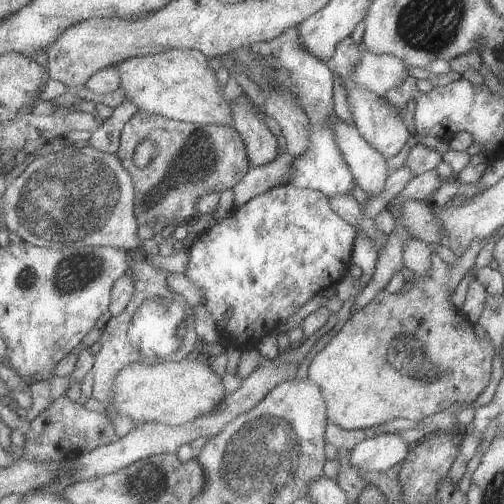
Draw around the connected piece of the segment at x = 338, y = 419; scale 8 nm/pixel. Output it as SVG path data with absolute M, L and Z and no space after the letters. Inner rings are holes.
M495 231L488 239L475 239L475 242L472 242L472 245L468 246L464 255L459 258L458 264L446 264L437 253L433 253L431 270L426 275L414 273L412 270L404 267L401 272L404 275L405 283L412 283L412 288L410 288L410 290L406 290L402 294L389 294L386 290L378 292L376 297L360 311L356 311L348 322L342 326L337 336L334 336L334 338L328 342L327 346L314 356L314 360L312 360L308 368L308 378L322 390L323 400L327 407L327 419L332 420L334 424L348 431L365 430L369 427L388 423L393 419L409 419L413 422L417 422L427 418L429 415L446 411L453 404L470 405L477 400L490 383L492 367L497 364L496 350L487 334L484 338L478 338L473 328L474 325L461 310L458 310L458 308L454 306L452 297L455 289L460 282L462 282L465 275L471 269L474 269L479 252L491 238L497 236L497 232L498 231Z

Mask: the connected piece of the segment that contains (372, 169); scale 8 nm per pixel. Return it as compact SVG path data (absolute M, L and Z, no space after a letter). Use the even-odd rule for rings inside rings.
M336 114L329 127L335 130L339 150L343 153L356 184L367 194L379 194L391 172L385 157L360 135L354 125L341 122Z

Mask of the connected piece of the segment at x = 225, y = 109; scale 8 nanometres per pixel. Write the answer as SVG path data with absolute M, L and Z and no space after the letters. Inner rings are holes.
M169 49L142 57L131 57L115 65L120 87L138 111L174 121L197 125L231 124L230 103L222 98L224 85L219 85L216 71L208 65L209 58L197 49Z

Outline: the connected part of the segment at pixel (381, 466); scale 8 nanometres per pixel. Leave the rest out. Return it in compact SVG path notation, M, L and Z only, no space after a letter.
M395 433L380 435L361 441L351 451L351 464L365 471L384 473L408 457L410 444Z

